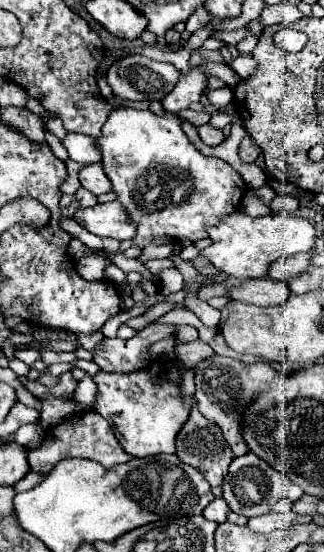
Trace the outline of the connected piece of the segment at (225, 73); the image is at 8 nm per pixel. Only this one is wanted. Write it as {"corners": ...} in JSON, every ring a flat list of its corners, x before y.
{"corners":[[201,64,201,66,195,66,187,74,183,74,179,78,177,86,173,88,173,92,169,92,169,96,165,96,163,108,167,112,181,112,181,110,189,108,191,102,199,102,199,98,203,96,205,88,207,88,209,78,225,78,227,86,233,86,233,84,237,84,241,80,225,64]]}

